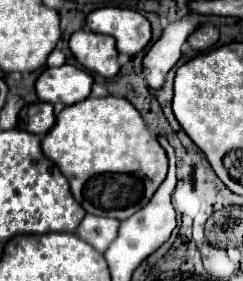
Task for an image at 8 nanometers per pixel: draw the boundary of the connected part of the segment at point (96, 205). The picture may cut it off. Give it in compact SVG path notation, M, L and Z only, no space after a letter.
M101 97L85 99L73 107L65 107L57 115L53 131L43 137L43 153L59 167L59 171L69 179L73 197L91 215L105 215L113 219L129 219L133 213L143 209L153 193L159 189L167 175L167 153L159 141L149 133L139 111L123 97Z

